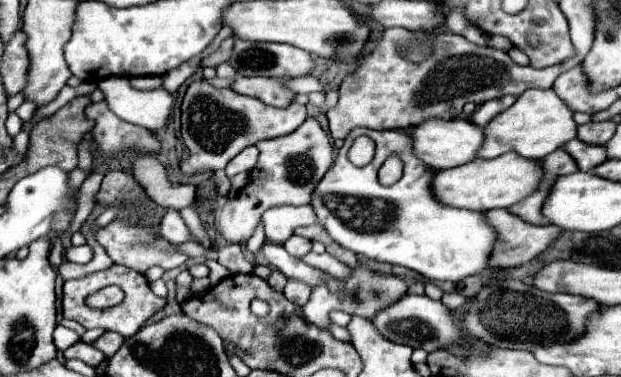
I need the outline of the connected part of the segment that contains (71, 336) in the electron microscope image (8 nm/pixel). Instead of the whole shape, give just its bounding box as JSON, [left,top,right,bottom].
[54,325,80,351]

